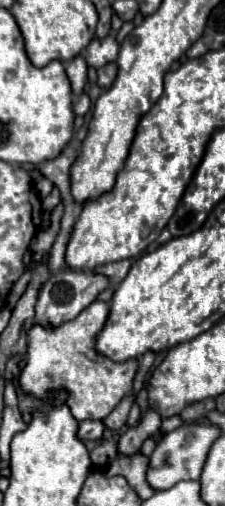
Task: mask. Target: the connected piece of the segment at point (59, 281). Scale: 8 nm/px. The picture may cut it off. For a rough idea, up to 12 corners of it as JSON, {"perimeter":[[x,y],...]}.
{"perimeter":[[56,272],[36,302],[36,322],[76,318],[110,286],[96,272]]}

